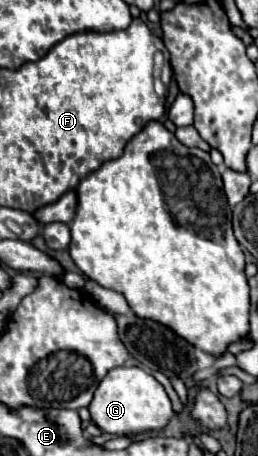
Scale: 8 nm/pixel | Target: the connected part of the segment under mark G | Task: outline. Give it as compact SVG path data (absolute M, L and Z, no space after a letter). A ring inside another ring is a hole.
M119 366L107 372L99 382L95 396L89 404L91 420L109 434L141 434L149 430L161 430L173 416L171 400L165 388L155 380L153 374L141 366Z

